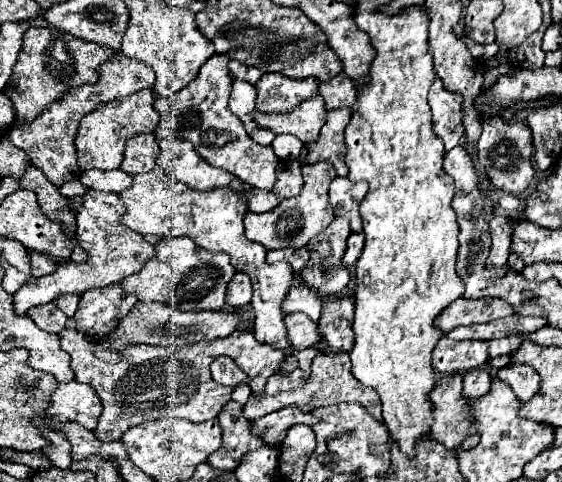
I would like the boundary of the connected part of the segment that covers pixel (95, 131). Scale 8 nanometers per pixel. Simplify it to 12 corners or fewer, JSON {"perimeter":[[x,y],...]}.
{"perimeter":[[153,90],[105,102],[79,122],[81,170],[119,168],[125,142],[153,134]]}

